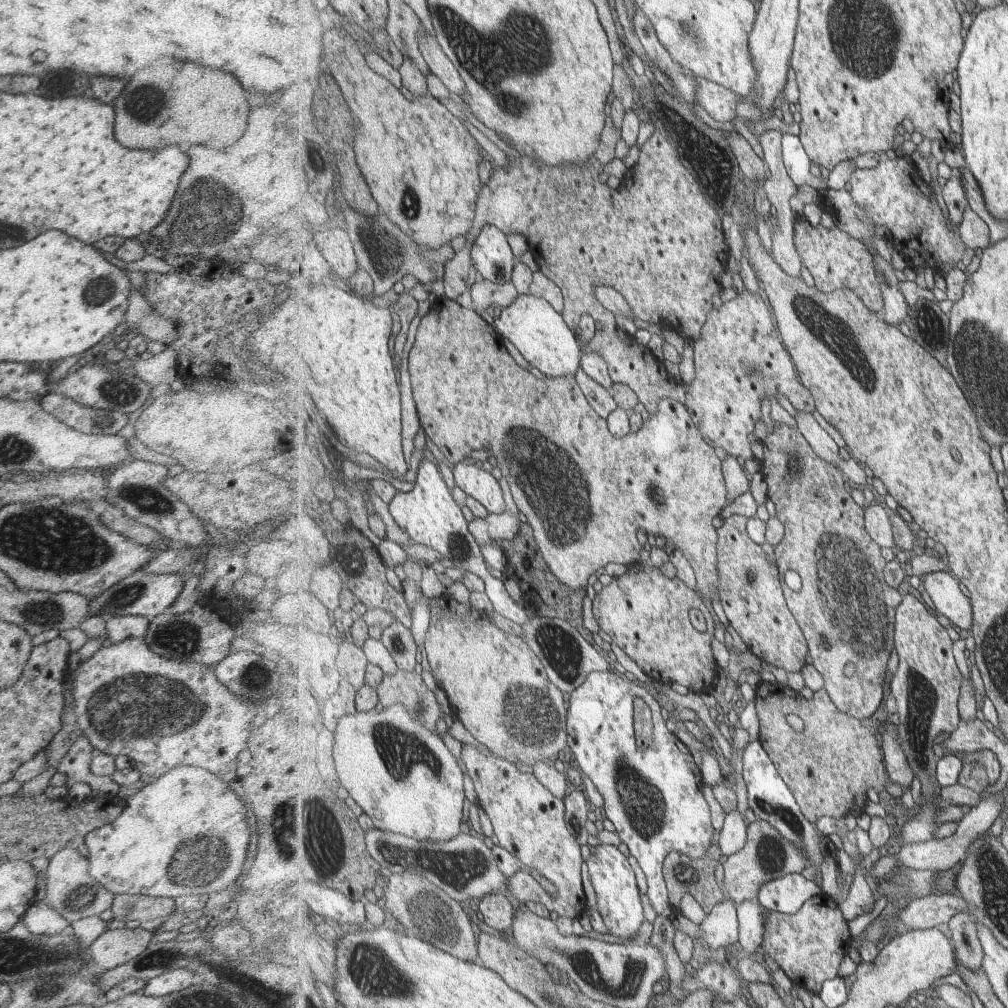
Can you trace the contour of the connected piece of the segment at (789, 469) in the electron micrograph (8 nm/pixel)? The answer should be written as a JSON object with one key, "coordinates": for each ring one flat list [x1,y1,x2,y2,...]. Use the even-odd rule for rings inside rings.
{"coordinates":[[774,420,773,424,775,427,770,433,767,433,765,440,762,442,764,455,759,465,763,479,767,484,767,498,774,504,775,516,785,525,784,539,779,544,774,545,772,556,781,576,787,576,789,572,795,572,803,580,802,587,797,592,789,589,787,587,789,584,784,584,783,596,785,596,787,606,789,606,791,614,795,616,799,628,803,630,803,636,805,636,807,646,809,646,809,655,812,658,811,664,821,674,823,687,837,705,837,710,859,720,869,720,871,716,875,716,875,712,883,704,883,698,887,698,887,662,891,662,891,655,895,654,896,651,895,615,896,610,899,610,899,605,903,604,904,597,899,590,891,588,891,585,887,584,885,586,884,570,887,570,888,562,881,556,881,545,866,529,866,508,861,508,853,500,853,496,845,490,847,479,844,477,843,472,835,470,835,465,832,462,825,461,823,457,820,457,815,452,811,442,800,432,799,426,794,429,779,420]]}

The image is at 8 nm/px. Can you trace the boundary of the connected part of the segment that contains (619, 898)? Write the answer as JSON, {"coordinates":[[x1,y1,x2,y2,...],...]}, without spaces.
{"coordinates":[[599,844,597,852,587,860,591,884,597,898,597,910,603,917,609,934,619,938,624,944,634,940,645,922,645,910,641,904,641,890,637,886,635,870,619,848,613,845]]}

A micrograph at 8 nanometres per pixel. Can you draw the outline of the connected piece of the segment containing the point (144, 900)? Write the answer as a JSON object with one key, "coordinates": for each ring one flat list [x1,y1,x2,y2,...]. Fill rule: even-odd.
{"coordinates":[[117,893,112,898,110,909,113,919,123,920,135,926,147,920,170,915,174,909,174,900,171,897]]}

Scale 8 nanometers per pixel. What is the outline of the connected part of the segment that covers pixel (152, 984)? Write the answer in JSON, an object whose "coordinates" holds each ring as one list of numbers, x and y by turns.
{"coordinates":[[183,967,169,969,159,976,149,979,139,993,154,997,165,996,195,984,195,980,195,971]]}

